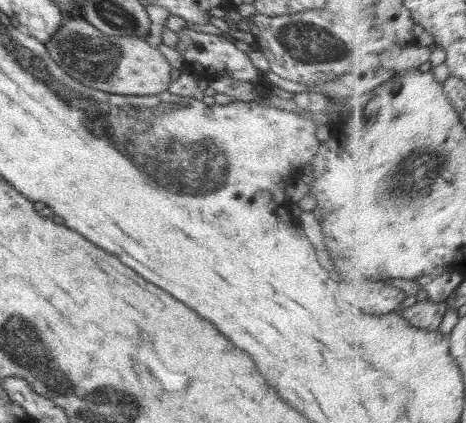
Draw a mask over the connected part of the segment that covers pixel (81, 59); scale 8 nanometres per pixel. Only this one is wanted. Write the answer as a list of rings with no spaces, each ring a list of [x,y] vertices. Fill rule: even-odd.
[[[66,18],[45,46],[50,57],[71,78],[93,90],[124,96],[154,96],[167,91],[172,81],[172,66],[156,46],[137,36],[109,36],[83,19]]]

